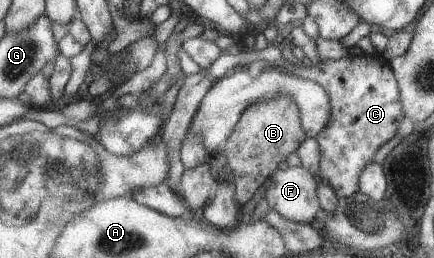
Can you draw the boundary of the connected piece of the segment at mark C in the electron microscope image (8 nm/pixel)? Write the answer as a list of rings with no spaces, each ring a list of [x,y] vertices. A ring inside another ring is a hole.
[[[372,54],[346,56],[340,59],[319,59],[314,66],[314,73],[308,69],[304,79],[312,79],[324,89],[330,103],[330,121],[328,125],[314,137],[320,148],[320,161],[317,179],[330,185],[337,199],[350,197],[358,192],[358,175],[383,143],[396,135],[398,124],[403,118],[398,85],[386,59]]]

